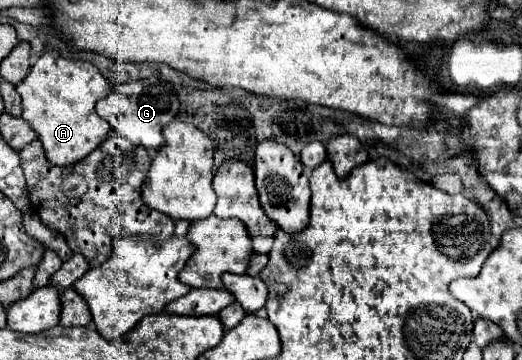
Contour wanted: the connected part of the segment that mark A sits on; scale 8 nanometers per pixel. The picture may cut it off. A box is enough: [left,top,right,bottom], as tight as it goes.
[17,49,111,167]

